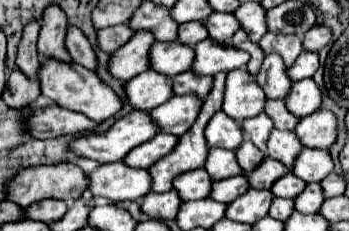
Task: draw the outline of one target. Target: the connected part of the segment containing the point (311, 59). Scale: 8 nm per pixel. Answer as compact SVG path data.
M303 50L303 52L299 54L299 58L295 60L295 64L287 68L287 76L289 76L291 82L299 82L299 80L303 80L303 78L311 78L317 68L319 68L319 58L317 58L317 54Z

